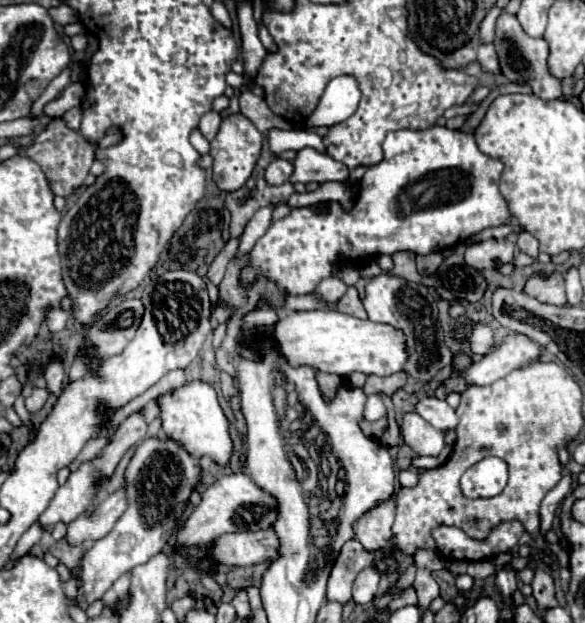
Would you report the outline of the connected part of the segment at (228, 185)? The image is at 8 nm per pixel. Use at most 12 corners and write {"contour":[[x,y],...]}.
{"contour":[[243,114],[223,118],[211,140],[213,182],[239,190],[263,136]]}

